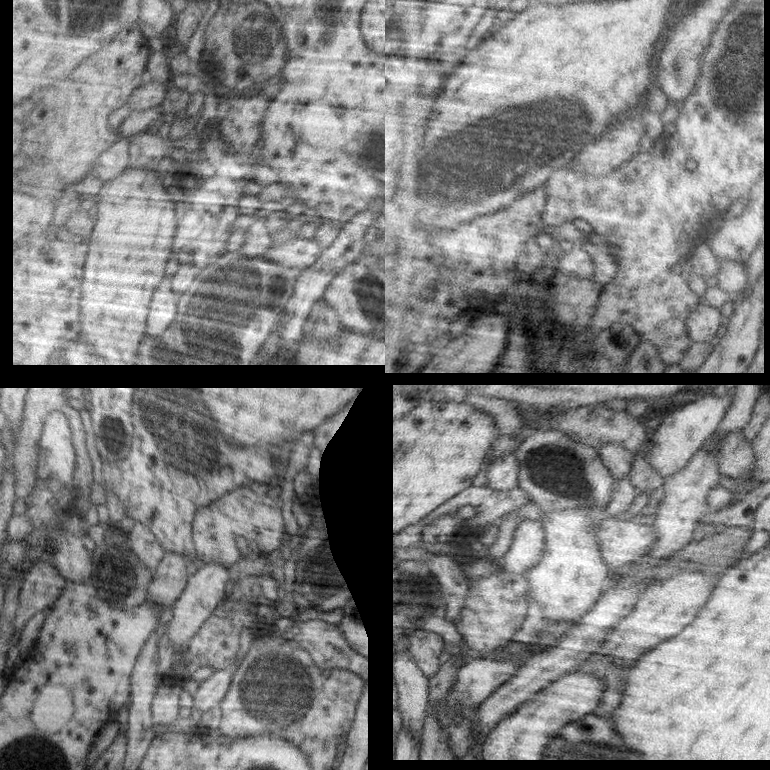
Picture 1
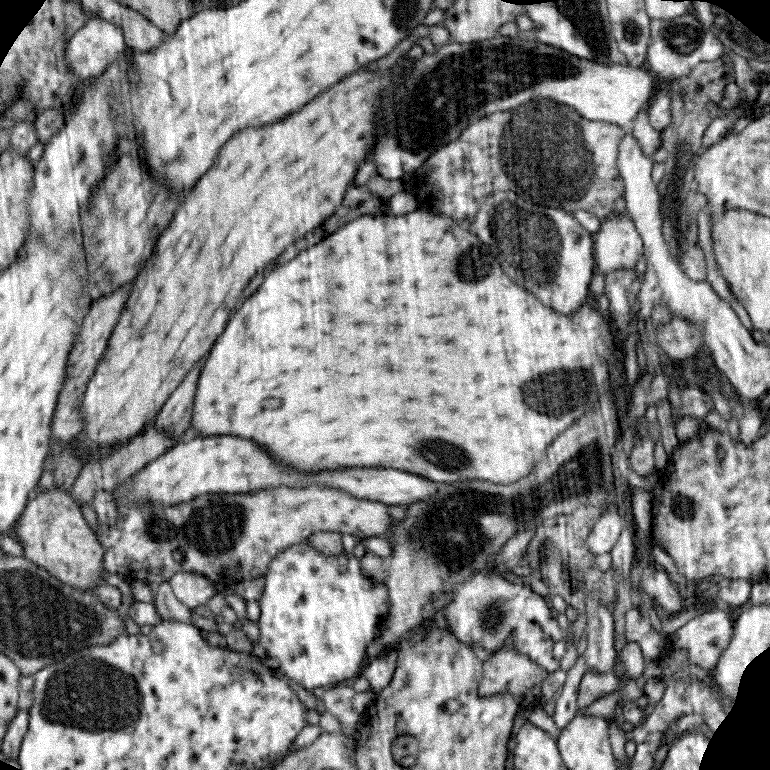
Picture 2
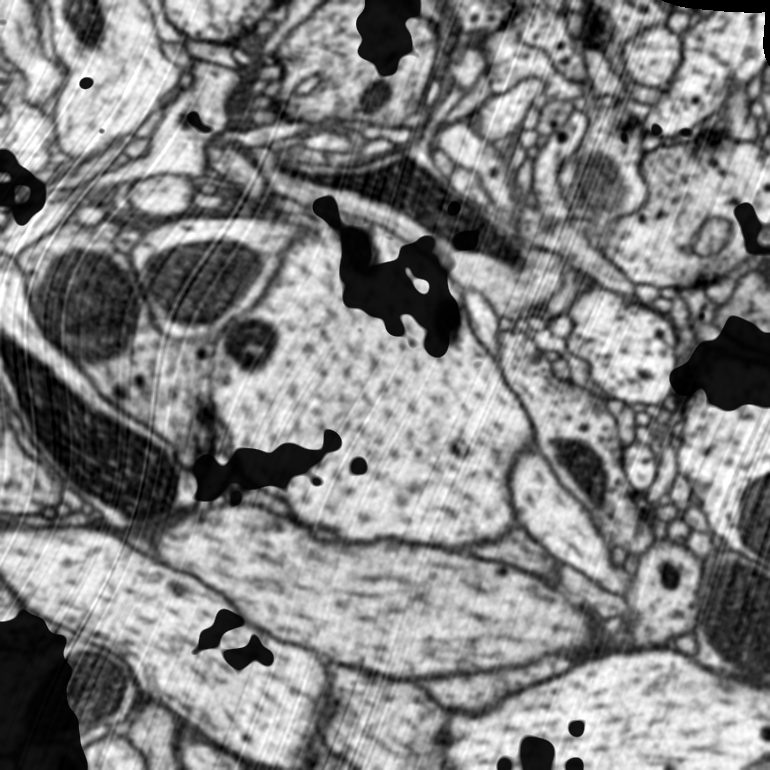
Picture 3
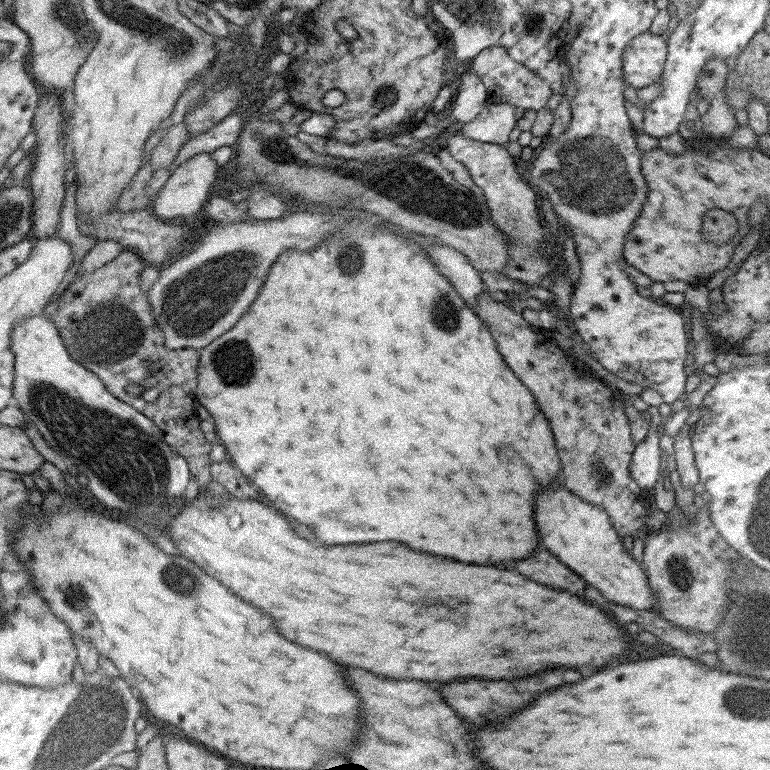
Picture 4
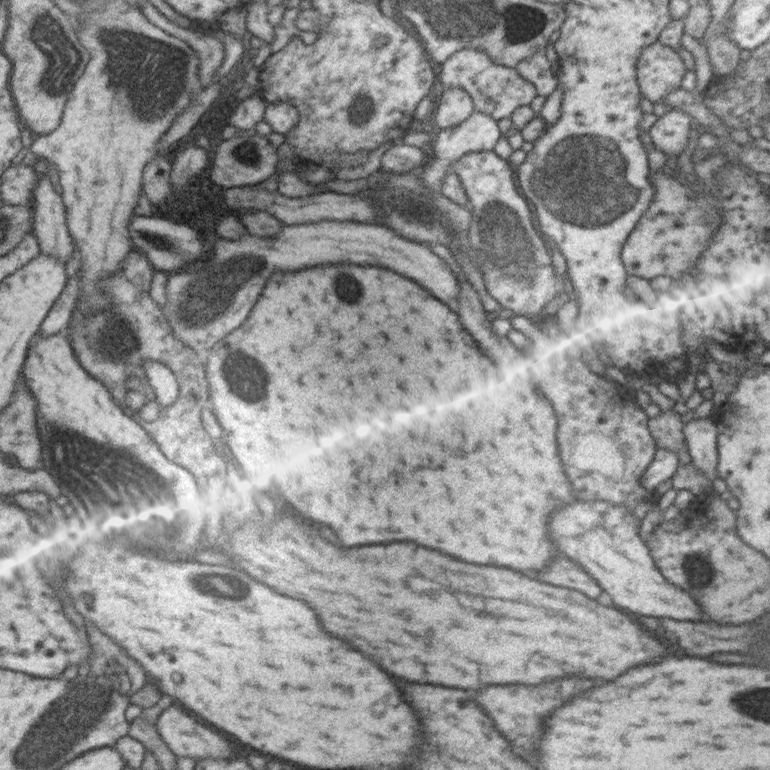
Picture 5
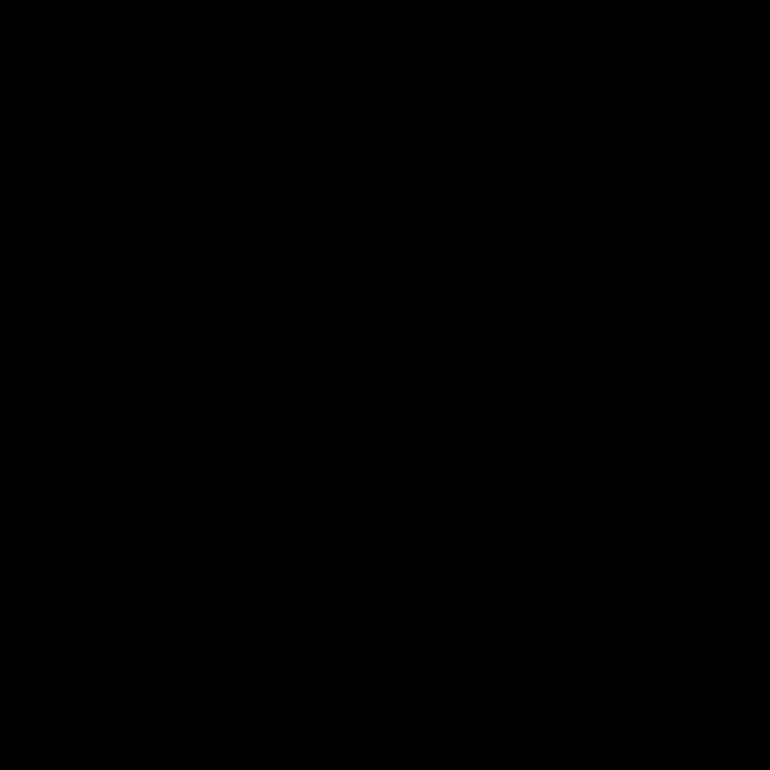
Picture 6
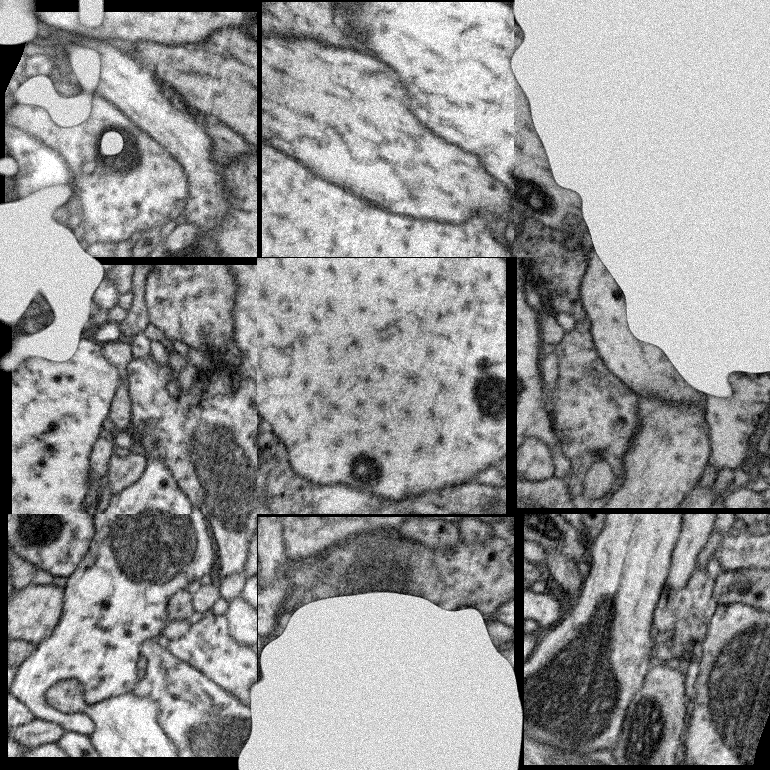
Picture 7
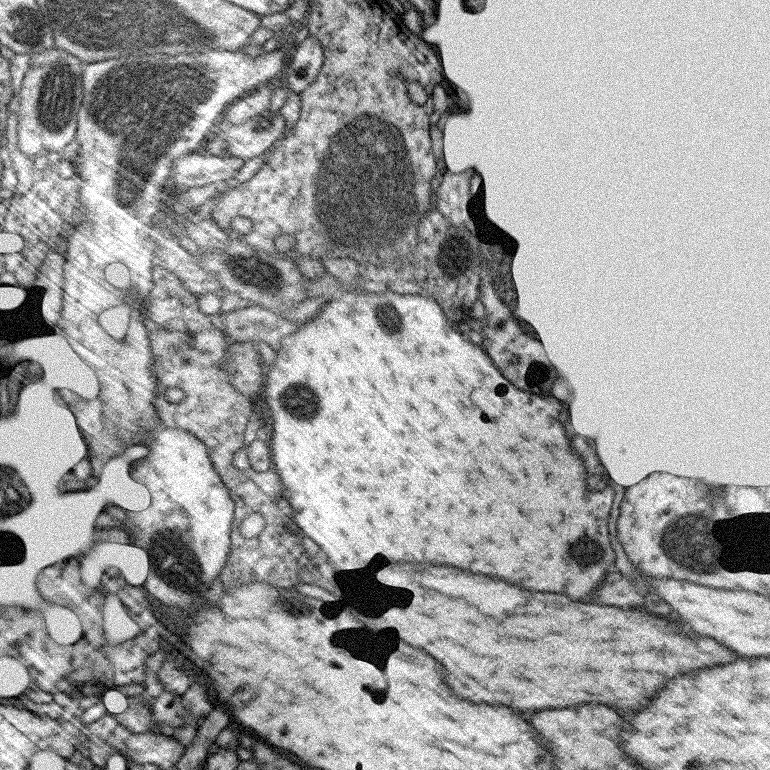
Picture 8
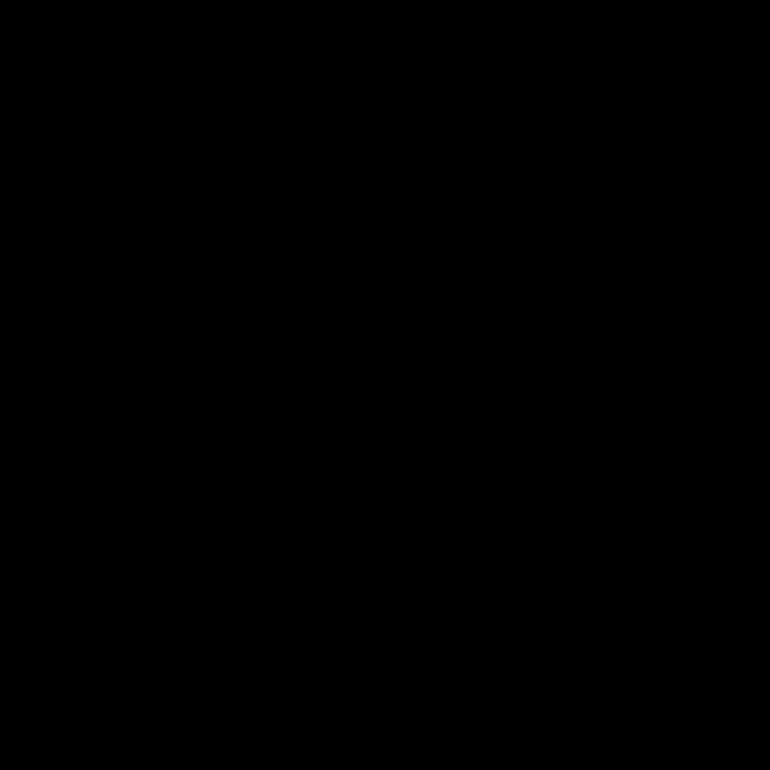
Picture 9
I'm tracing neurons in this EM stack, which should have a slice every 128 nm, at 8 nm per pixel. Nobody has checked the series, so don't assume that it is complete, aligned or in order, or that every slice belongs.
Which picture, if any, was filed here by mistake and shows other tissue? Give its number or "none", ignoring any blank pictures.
1

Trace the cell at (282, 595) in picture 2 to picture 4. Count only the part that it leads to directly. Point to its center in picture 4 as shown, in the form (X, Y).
(593, 176)

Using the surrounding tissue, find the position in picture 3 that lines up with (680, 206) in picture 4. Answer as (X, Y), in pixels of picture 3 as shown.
(683, 210)

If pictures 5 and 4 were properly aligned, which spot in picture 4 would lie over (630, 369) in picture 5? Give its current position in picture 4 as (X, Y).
(623, 370)

